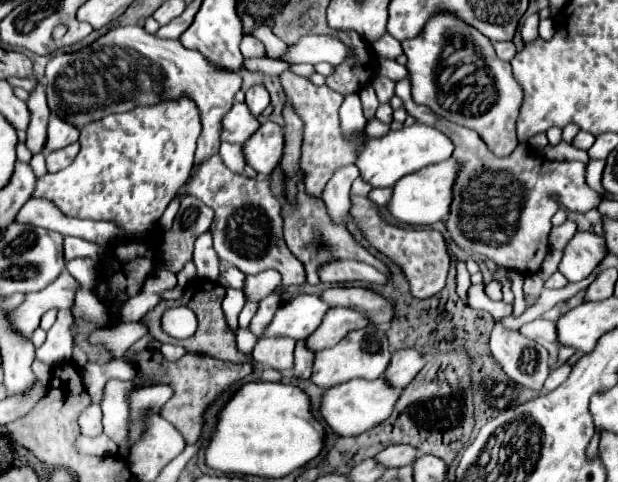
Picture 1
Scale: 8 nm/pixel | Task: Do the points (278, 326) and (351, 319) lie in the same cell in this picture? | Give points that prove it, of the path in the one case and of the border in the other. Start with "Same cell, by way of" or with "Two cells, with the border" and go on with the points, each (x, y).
Two cells, with the border (305, 340), (312, 332), (315, 332), (315, 329), (321, 324), (324, 314), (331, 307)

